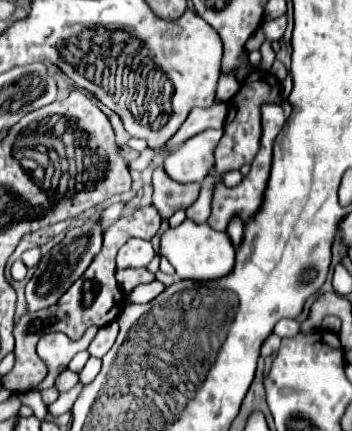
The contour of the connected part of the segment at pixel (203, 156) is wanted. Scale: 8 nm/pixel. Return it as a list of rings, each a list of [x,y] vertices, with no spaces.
[[[208,129],[178,145],[166,159],[166,173],[178,183],[204,181],[214,169],[214,149],[222,139],[224,129]]]

